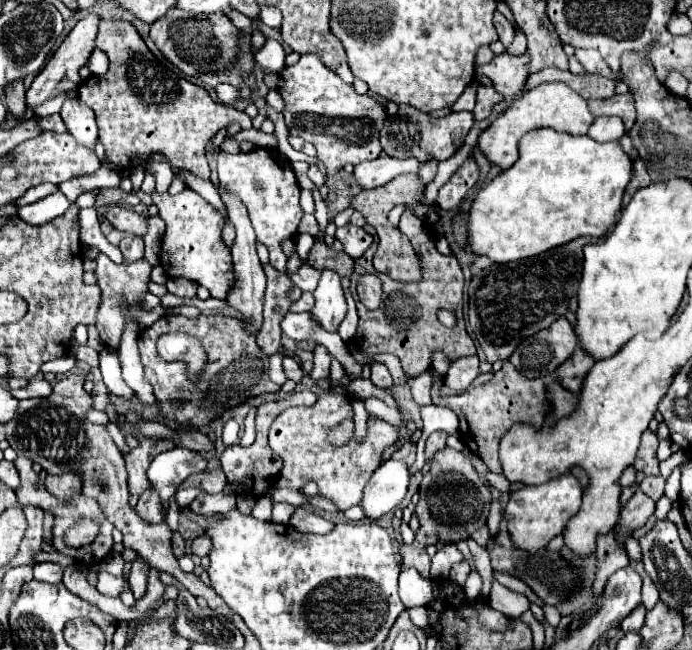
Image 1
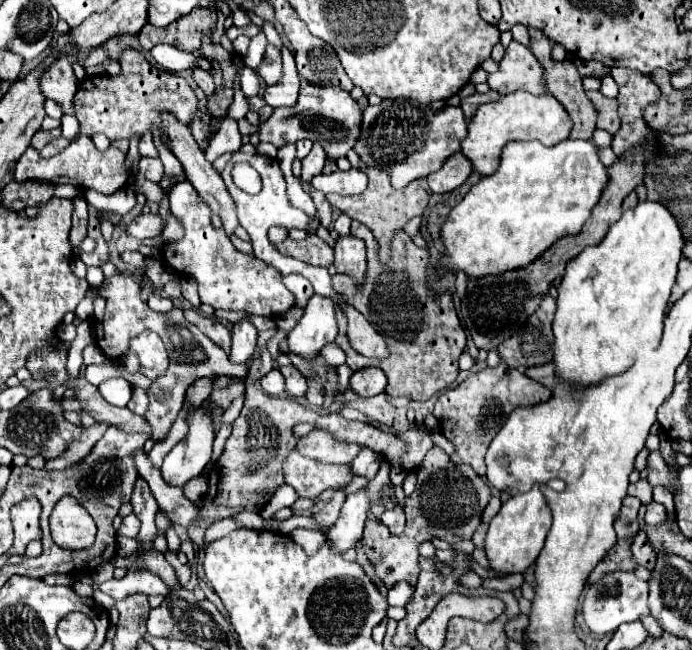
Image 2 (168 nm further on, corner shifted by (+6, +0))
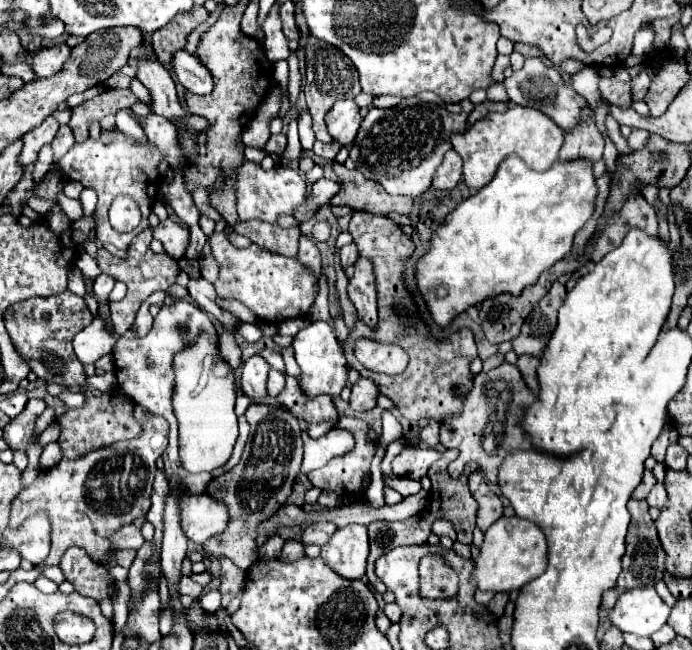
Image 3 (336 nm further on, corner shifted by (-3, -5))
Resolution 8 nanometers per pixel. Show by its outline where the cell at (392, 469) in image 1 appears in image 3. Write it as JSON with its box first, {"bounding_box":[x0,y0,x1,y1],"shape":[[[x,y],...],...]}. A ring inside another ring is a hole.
{"bounding_box":[322,524,368,578],"shape":[[[348,524],[338,528],[322,548],[322,560],[344,578],[362,578],[368,558],[368,526]]]}

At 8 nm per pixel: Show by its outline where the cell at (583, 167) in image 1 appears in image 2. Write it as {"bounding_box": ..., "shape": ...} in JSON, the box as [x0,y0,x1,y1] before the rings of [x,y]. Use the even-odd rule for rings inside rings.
{"bounding_box":[437,139,607,279],"shape":[[[565,139],[561,141],[559,145],[553,145],[553,147],[545,147],[541,145],[539,141],[513,141],[513,143],[507,143],[503,147],[503,153],[501,153],[501,161],[499,161],[499,169],[497,173],[489,175],[489,177],[481,177],[479,183],[475,183],[469,193],[451,209],[447,221],[441,225],[441,241],[445,245],[445,251],[439,259],[439,265],[437,265],[437,275],[447,275],[447,273],[459,273],[463,271],[467,277],[471,279],[481,279],[485,275],[501,275],[505,271],[511,271],[511,269],[521,269],[521,267],[527,267],[529,263],[533,263],[539,255],[543,255],[555,241],[559,241],[561,237],[565,235],[577,235],[581,231],[581,227],[585,225],[585,221],[589,219],[591,215],[591,209],[595,207],[595,203],[599,201],[601,193],[603,193],[603,185],[607,183],[607,167],[599,161],[597,157],[597,147],[591,143],[591,141],[571,141],[571,139]]]}

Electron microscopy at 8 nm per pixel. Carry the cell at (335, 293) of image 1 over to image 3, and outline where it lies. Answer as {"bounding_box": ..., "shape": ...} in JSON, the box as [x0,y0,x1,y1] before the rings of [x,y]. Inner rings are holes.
{"bounding_box":[294,320,348,396],"shape":[[[318,320],[312,322],[310,326],[306,326],[304,330],[300,330],[294,336],[294,356],[296,362],[302,370],[300,374],[300,386],[308,396],[318,396],[318,394],[340,394],[340,390],[346,386],[346,376],[348,376],[348,366],[346,366],[346,358],[342,352],[342,346],[336,338],[334,326],[330,322]]]}

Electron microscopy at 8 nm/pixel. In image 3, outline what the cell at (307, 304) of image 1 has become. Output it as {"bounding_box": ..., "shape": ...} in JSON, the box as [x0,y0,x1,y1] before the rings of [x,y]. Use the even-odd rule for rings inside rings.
{"bounding_box":[298,236,320,278],"shape":[[[306,236],[300,238],[300,252],[298,252],[298,260],[304,264],[304,268],[314,274],[316,278],[320,278],[320,252],[314,246],[314,242]]]}

